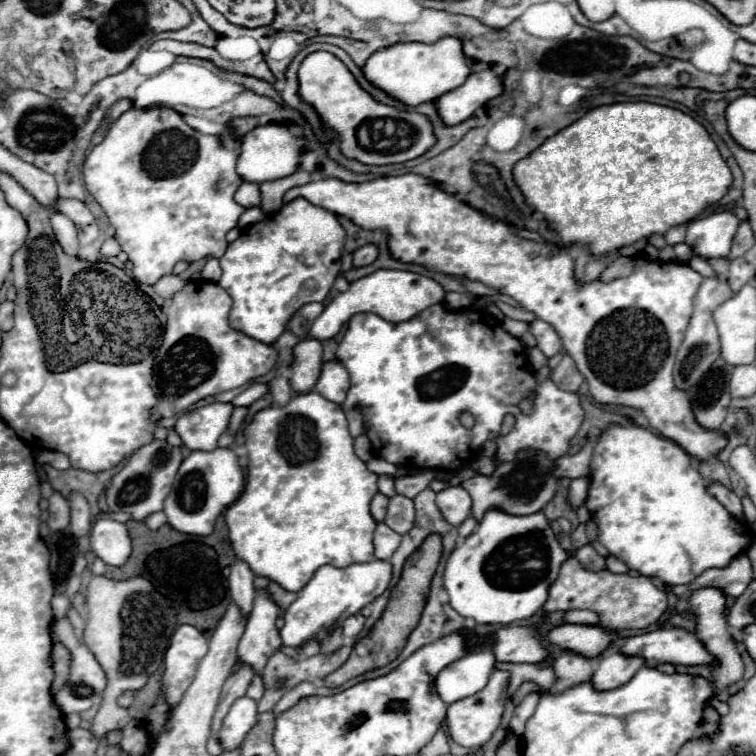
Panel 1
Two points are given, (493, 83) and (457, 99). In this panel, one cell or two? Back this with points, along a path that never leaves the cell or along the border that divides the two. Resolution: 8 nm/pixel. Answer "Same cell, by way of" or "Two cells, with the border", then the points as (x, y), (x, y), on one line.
Same cell, by way of (474, 92)

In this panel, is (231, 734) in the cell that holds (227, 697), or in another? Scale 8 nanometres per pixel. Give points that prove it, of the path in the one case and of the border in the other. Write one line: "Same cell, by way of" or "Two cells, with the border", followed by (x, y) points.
Two cells, with the border (213, 735), (219, 732), (223, 719), (229, 712), (231, 705), (239, 697), (244, 697), (247, 694)

